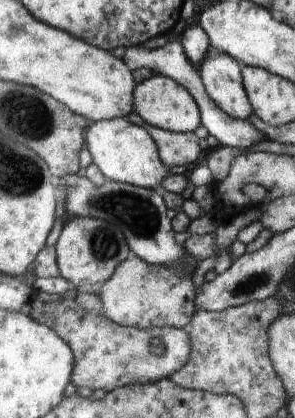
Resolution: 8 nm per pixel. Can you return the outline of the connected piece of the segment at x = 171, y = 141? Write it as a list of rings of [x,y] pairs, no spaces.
[[[131,110],[128,121],[132,121],[137,126],[143,126],[149,136],[153,138],[158,148],[158,154],[161,162],[169,168],[179,166],[184,170],[191,170],[196,166],[196,160],[201,154],[199,138],[193,133],[176,133],[160,128],[155,128],[151,124],[147,124],[137,112]]]

